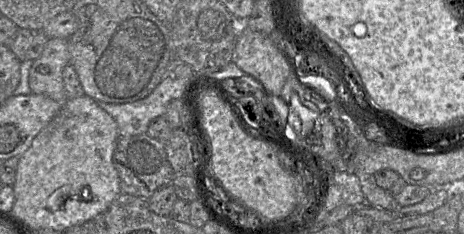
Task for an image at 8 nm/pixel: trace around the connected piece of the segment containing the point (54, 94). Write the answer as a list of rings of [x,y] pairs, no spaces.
[[[49,38],[42,54],[30,67],[29,86],[32,93],[48,96],[59,103],[67,101],[62,72],[68,64],[68,39]]]

